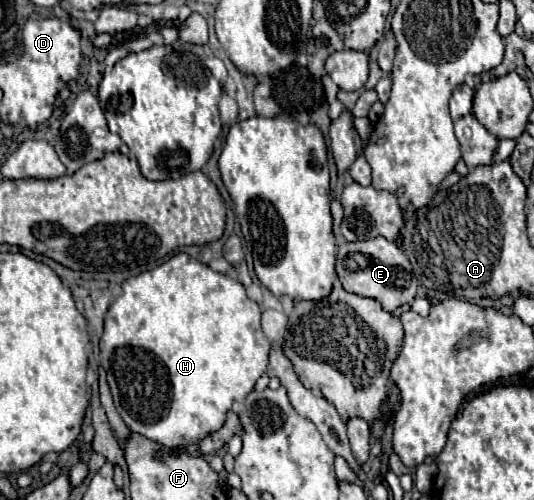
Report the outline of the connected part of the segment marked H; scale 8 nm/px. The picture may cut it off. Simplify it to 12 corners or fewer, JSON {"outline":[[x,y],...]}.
{"outline":[[176,254],[100,342],[132,432],[196,444],[266,370],[260,306]]}

